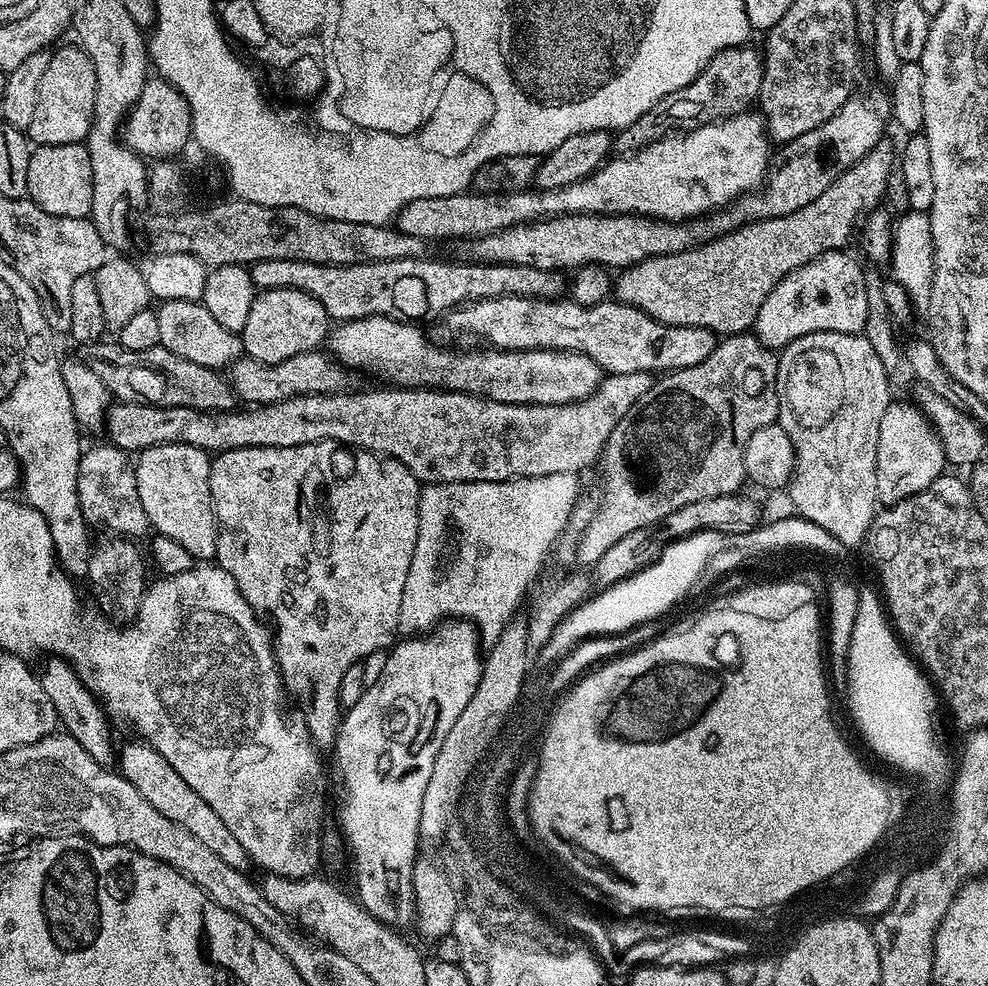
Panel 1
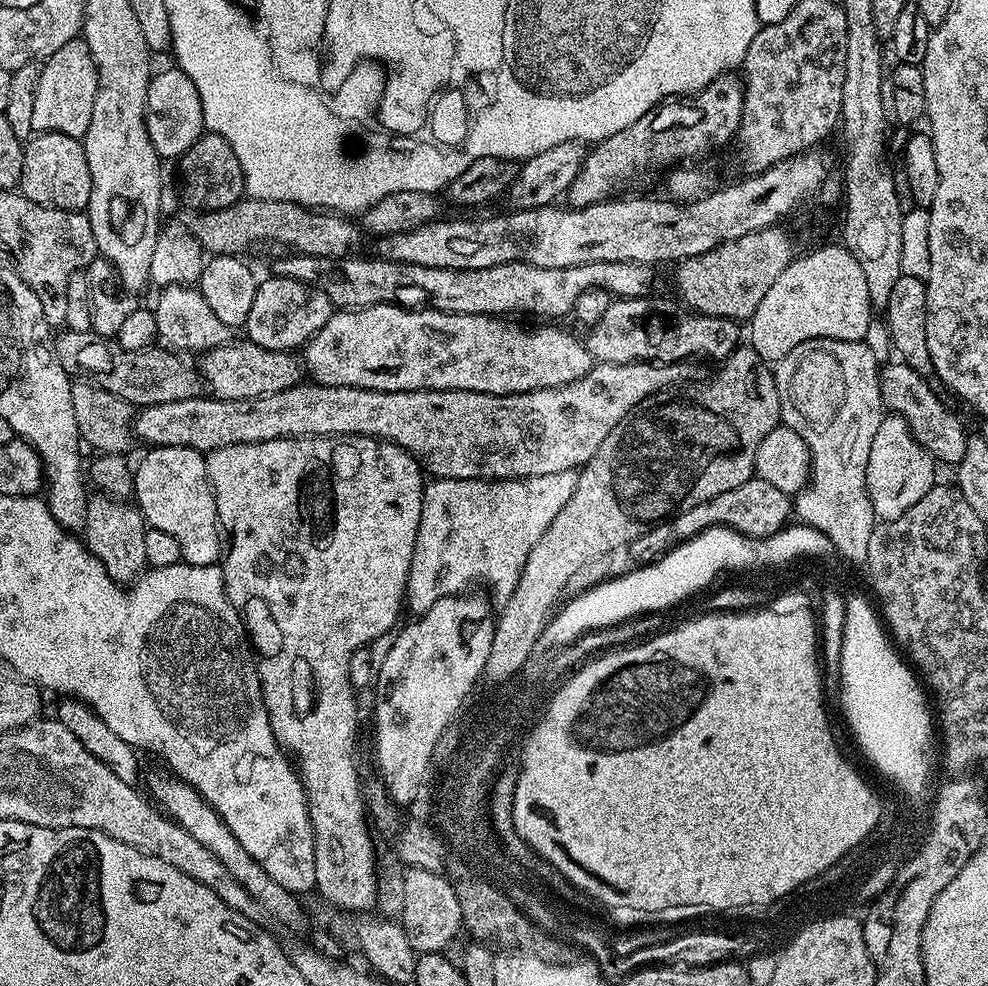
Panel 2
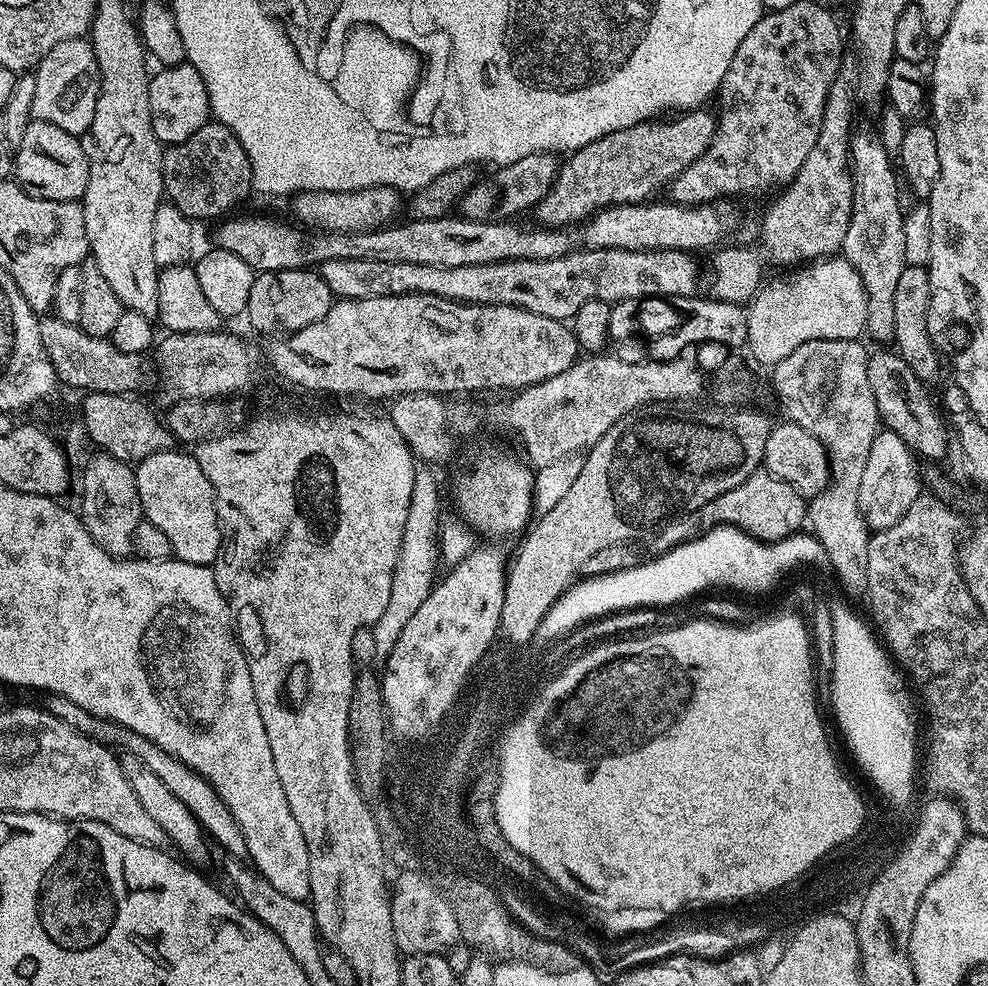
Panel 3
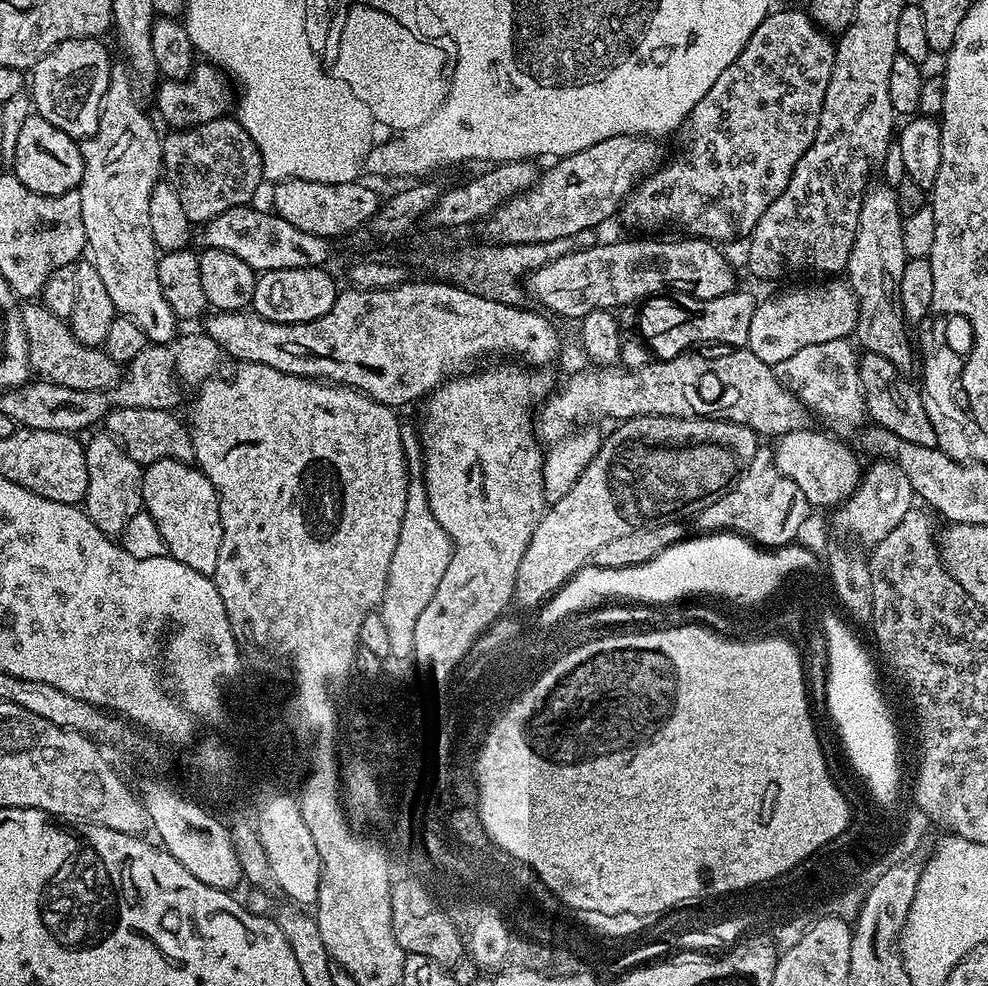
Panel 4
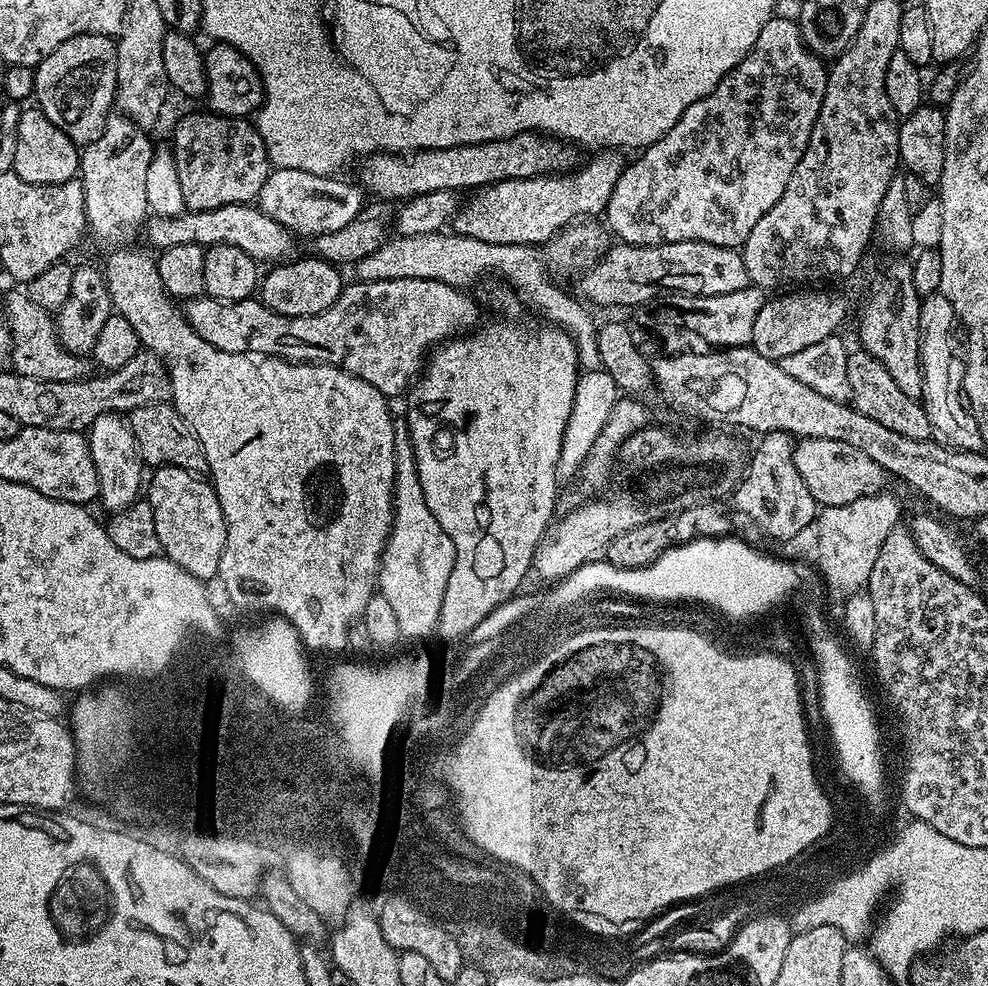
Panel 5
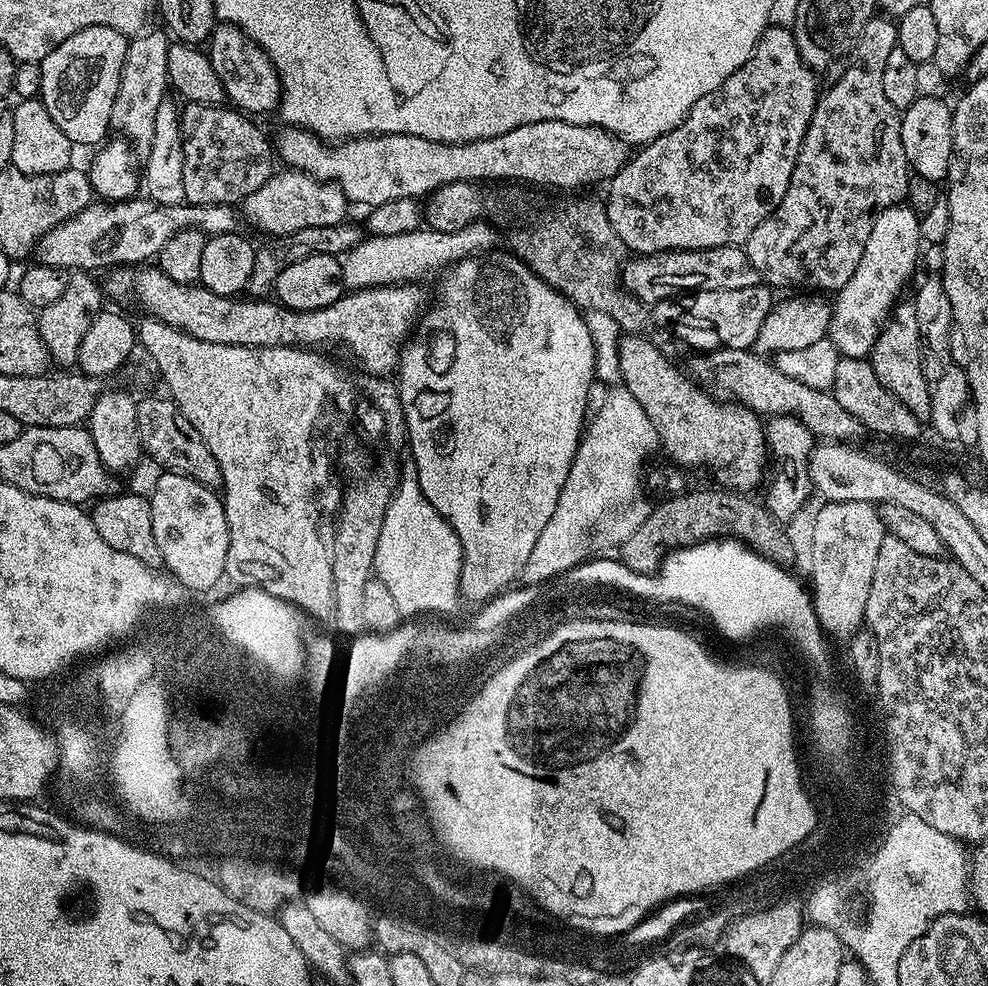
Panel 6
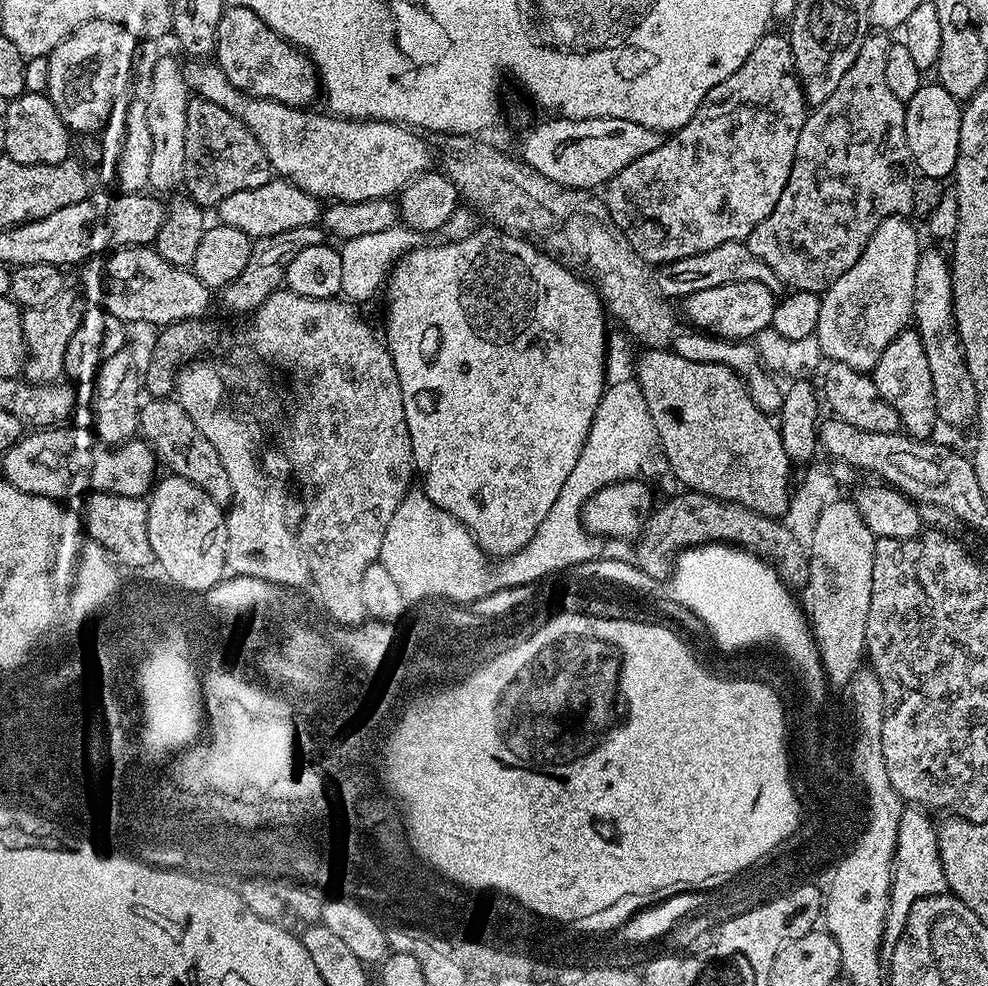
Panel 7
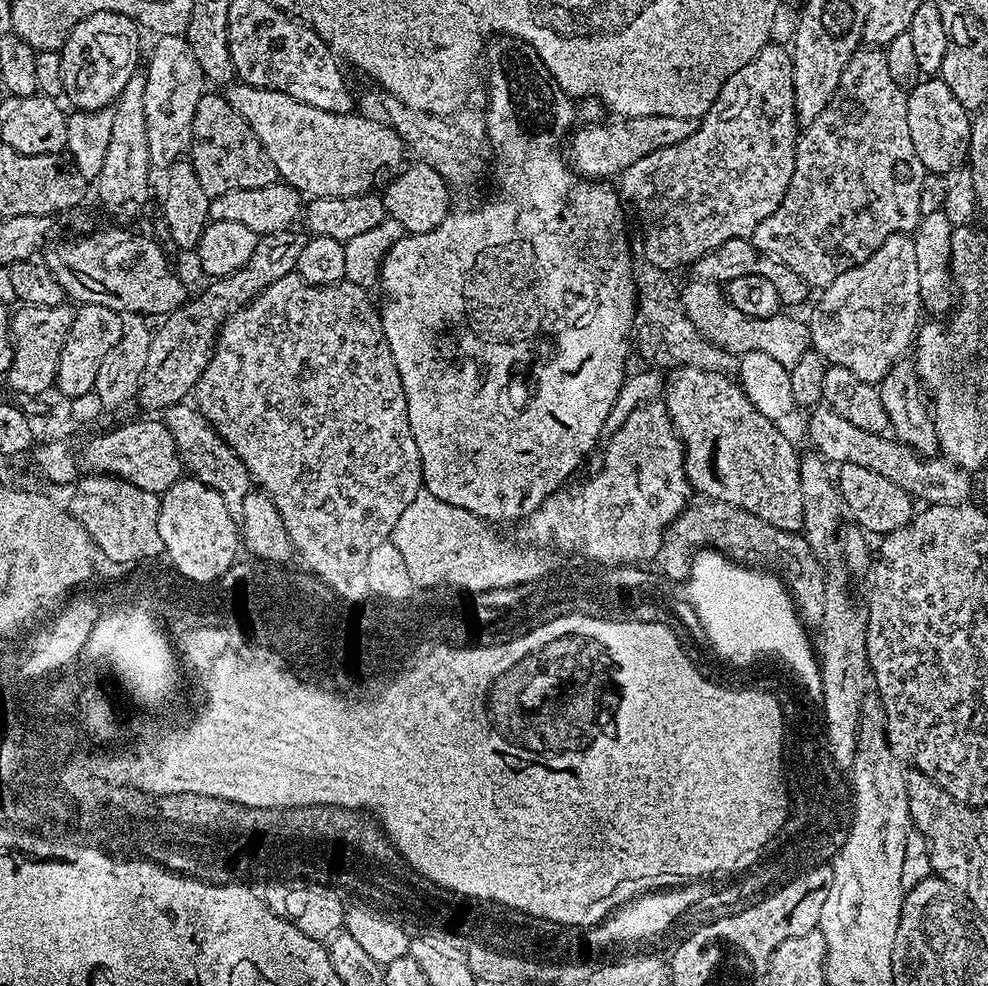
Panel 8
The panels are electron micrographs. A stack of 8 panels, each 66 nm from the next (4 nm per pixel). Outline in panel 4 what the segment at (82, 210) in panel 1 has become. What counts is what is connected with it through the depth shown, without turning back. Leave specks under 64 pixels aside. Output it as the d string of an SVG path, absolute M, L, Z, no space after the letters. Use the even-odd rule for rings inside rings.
M29 114L26 122L22 122L22 130L18 130L18 146L14 150L10 168L18 182L34 190L34 194L57 196L79 189L84 173L84 154L77 140L58 130L54 122L46 122L46 118Z

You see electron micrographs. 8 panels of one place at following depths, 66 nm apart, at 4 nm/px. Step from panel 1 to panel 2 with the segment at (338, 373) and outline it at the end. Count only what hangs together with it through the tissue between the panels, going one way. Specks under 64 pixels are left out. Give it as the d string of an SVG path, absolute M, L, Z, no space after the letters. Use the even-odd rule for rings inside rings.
M236 338L203 353L199 357L198 371L207 391L220 400L253 400L259 396L278 394L290 386L301 383L302 364L294 357L292 352L266 350L253 340Z

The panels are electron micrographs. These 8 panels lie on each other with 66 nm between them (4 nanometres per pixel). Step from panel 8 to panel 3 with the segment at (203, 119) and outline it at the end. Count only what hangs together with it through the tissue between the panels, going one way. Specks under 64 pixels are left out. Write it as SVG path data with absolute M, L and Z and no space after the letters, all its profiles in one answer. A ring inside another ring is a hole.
M215 120L203 124L186 142L169 145L165 149L163 178L167 199L193 222L212 220L215 216L227 217L231 213L228 212L231 208L238 207L248 195L253 195L254 192L252 163L249 161L242 141L225 124L219 124Z

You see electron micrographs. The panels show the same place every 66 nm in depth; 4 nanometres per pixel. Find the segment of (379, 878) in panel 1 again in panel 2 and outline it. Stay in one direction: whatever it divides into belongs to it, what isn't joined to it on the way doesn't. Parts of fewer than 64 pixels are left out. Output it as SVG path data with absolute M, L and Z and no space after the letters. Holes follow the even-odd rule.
M473 594L447 596L430 610L419 613L400 633L392 636L392 645L375 673L375 687L380 687L376 696L376 709L372 712L372 724L376 729L372 736L372 756L376 759L376 768L380 771L378 780L384 785L387 795L397 804L411 805L418 795L422 781L427 777L433 756L436 755L436 743L442 734L449 731L452 719L460 712L464 699L472 692L472 687L484 675L486 658L490 658L490 642L494 642L494 608L487 599Z

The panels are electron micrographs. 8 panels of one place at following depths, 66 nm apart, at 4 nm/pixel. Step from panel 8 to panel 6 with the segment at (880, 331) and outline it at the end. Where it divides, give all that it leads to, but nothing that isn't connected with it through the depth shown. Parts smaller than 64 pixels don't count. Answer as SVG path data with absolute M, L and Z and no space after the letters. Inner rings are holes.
M901 202L890 206L886 210L882 210L882 214L878 214L878 218L874 218L874 226L870 226L870 238L866 238L866 250L862 250L862 258L858 261L858 270L854 270L854 274L850 274L850 282L846 282L846 286L842 286L835 293L836 302L831 305L831 320L827 332L827 339L831 340L832 344L841 354L841 357L849 356L850 358L865 359L871 353L874 342L878 338L881 328L892 314L893 308L896 307L898 301L901 299L900 291L908 284L908 279L916 272L916 264L921 263L922 260L922 237L920 234L920 216L912 208L907 208L907 203Z

